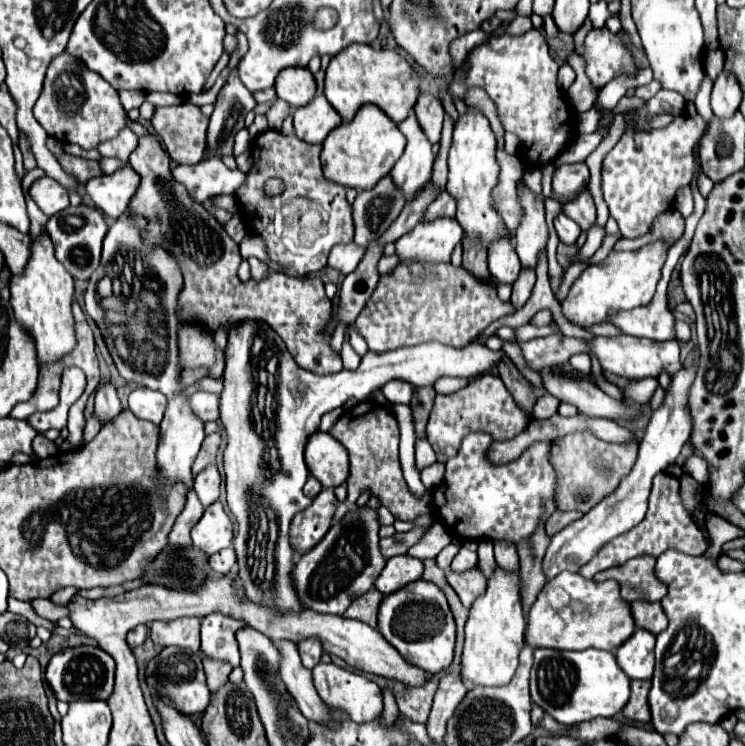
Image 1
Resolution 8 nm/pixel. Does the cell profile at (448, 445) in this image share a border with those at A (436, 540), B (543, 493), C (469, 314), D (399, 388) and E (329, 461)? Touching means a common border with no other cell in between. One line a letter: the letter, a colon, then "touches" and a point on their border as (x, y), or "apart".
A: apart
B: touches (467, 435)
C: apart
D: apart
E: apart

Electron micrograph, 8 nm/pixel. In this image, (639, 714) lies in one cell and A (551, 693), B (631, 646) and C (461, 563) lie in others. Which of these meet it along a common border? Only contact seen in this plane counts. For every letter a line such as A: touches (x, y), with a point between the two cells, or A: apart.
A: touches (629, 697)
B: touches (641, 679)
C: apart

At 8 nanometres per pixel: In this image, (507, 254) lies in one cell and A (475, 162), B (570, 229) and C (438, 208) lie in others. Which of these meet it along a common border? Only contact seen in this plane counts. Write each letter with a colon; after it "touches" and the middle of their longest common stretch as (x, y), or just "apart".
A: touches (498, 239)
B: apart
C: apart

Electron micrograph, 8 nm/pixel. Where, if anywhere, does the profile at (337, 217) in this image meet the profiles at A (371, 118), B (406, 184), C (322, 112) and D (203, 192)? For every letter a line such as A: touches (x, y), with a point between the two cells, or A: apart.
A: touches (323, 174)
B: apart
C: touches (306, 141)
D: touches (242, 185)

